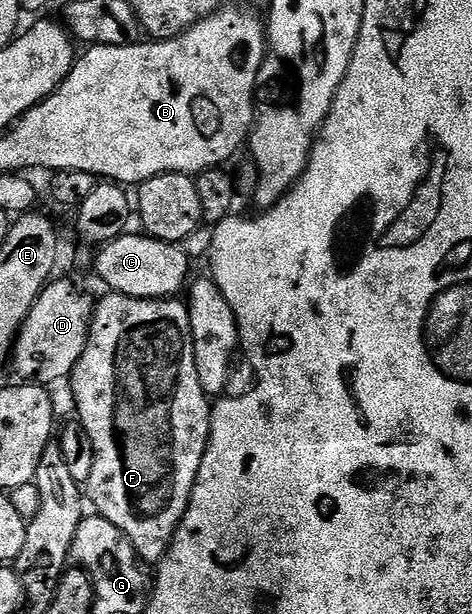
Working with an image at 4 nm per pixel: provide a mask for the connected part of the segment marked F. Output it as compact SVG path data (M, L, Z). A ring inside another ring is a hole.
M105 293L102 299L96 300L93 308L93 320L89 326L89 340L83 349L83 357L75 365L71 376L73 383L73 399L77 402L76 418L87 429L87 437L91 437L91 445L95 449L95 465L91 465L91 477L87 484L87 499L93 502L92 510L111 521L128 537L142 564L160 564L173 544L173 534L177 531L185 510L189 507L189 498L195 485L195 477L199 473L199 465L203 461L203 453L209 444L209 416L211 399L206 395L203 385L199 385L199 369L195 365L195 349L191 337L188 306L180 298L168 299L136 299L116 293Z

